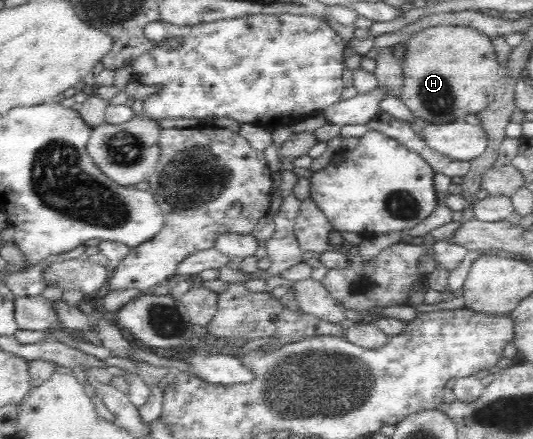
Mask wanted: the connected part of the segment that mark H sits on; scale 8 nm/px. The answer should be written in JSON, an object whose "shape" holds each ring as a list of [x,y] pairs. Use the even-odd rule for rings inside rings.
{"shape":[[[463,25],[429,26],[417,31],[404,44],[404,81],[399,100],[419,123],[454,123],[485,111],[489,95],[496,93],[502,69],[491,41],[489,36]]]}

